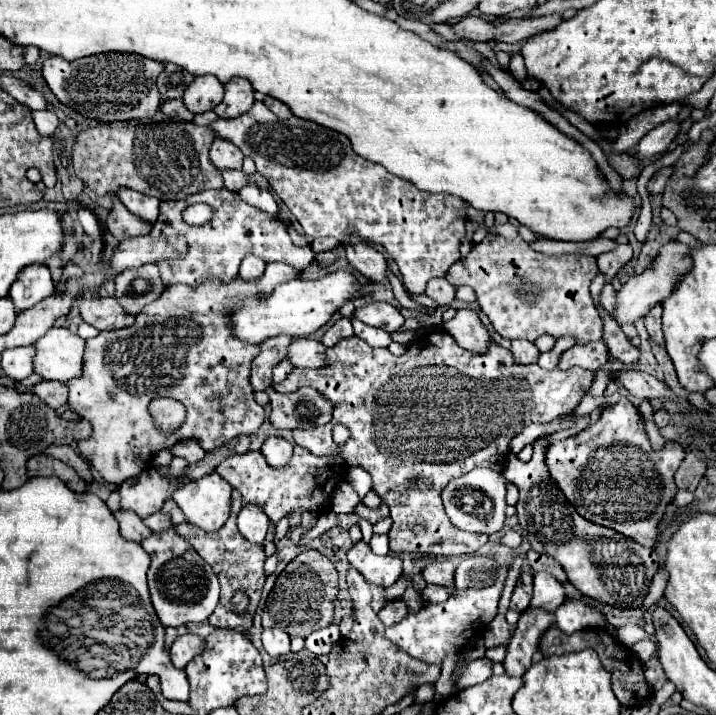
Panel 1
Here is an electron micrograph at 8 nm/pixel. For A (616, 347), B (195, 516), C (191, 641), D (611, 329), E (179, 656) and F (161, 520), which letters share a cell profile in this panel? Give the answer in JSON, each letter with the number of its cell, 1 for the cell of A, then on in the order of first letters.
{"A":1,"B":2,"C":3,"D":1,"E":3,"F":4}

